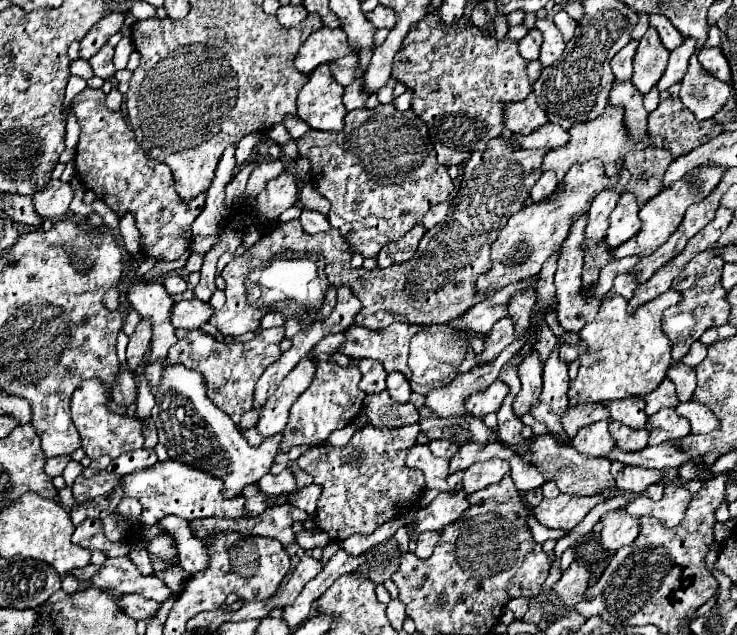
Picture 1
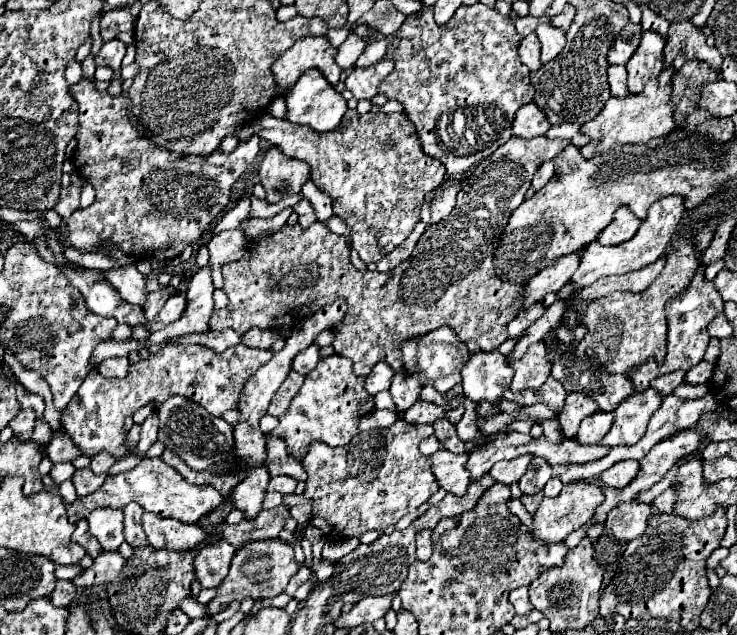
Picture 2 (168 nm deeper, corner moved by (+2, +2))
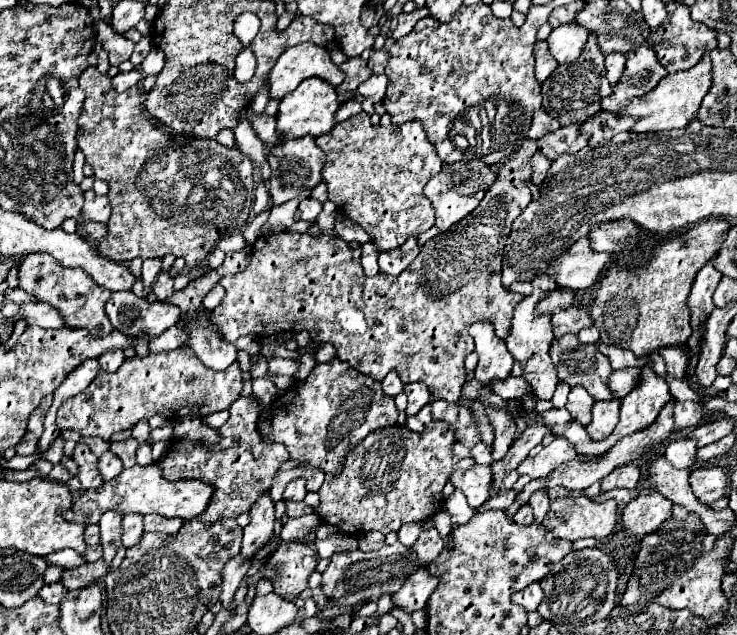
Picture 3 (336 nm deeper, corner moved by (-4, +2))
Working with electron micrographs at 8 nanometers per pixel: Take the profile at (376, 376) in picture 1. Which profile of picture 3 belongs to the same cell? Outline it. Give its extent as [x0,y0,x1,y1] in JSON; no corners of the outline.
[382,370,404,396]

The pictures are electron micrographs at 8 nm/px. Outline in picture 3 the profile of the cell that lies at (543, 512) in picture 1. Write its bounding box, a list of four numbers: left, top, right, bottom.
[542,496,618,542]

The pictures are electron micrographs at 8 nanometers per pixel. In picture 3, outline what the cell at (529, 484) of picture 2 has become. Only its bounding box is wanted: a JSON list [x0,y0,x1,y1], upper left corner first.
[530,490,550,522]

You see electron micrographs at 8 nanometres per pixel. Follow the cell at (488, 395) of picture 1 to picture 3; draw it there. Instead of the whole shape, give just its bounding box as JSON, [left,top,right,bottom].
[470,322,512,386]

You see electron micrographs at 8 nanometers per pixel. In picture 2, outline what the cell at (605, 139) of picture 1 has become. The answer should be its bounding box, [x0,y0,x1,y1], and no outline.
[580,78,674,158]

